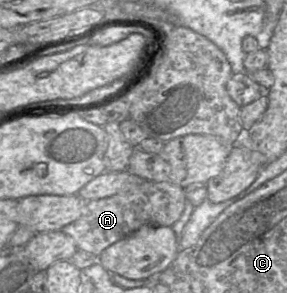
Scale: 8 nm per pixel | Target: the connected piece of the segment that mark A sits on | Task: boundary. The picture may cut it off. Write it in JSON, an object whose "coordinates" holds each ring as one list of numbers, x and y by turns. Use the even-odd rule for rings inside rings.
{"coordinates":[[144,181,110,197,87,201,81,216,61,230,74,239,78,249,100,256,107,247,144,225,172,227,181,217,185,204,184,188,169,182]]}

